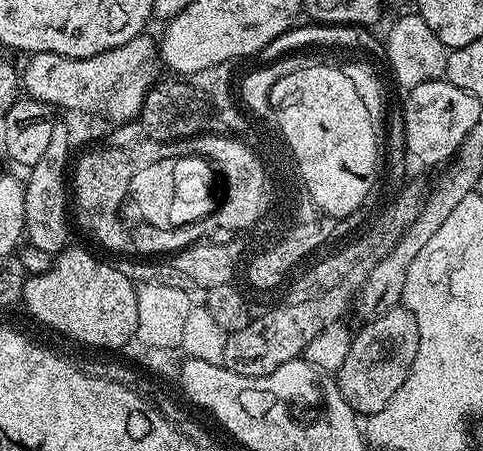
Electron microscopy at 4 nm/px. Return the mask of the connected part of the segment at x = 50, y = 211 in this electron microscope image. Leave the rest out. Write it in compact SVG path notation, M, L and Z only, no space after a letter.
M49 143L37 164L29 169L29 179L24 184L26 242L52 255L59 254L70 242L67 219L70 163L71 153L63 149L63 145Z

